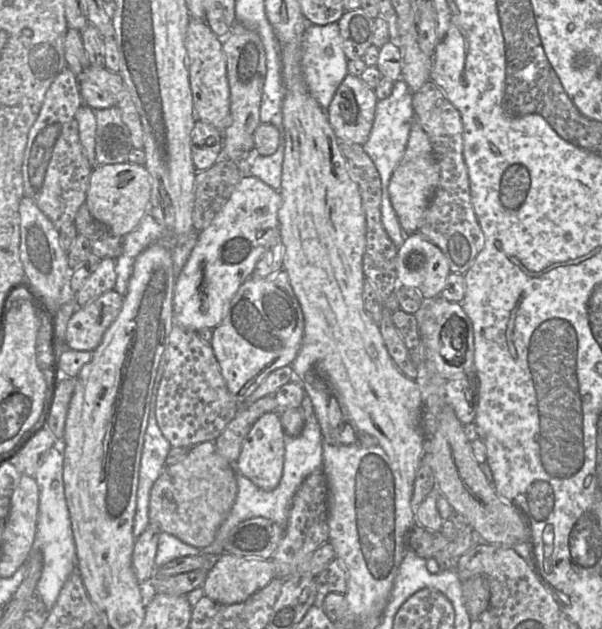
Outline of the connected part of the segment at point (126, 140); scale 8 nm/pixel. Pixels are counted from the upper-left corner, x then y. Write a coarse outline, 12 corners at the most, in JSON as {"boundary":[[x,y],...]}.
{"boundary":[[114,107],[92,109],[97,165],[128,162],[130,132]]}

